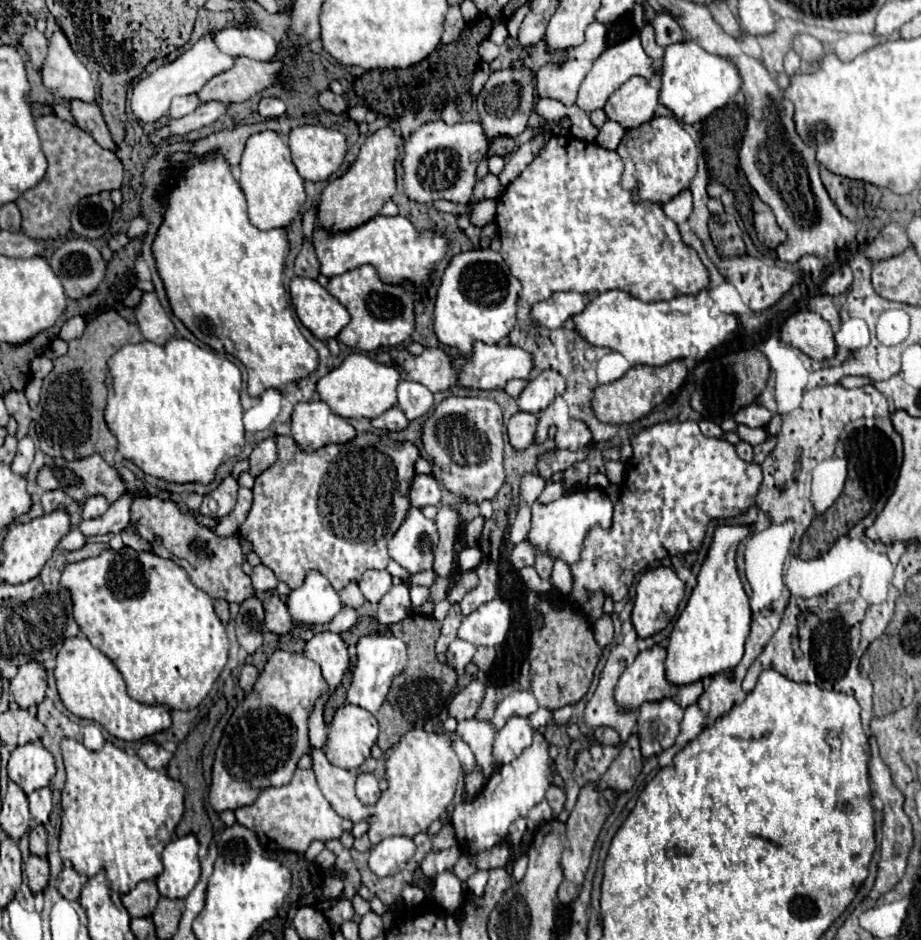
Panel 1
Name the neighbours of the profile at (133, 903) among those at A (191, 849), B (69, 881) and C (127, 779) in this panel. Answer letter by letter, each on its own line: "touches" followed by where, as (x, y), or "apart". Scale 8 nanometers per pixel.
A: touches (157, 888)
B: apart
C: touches (137, 884)

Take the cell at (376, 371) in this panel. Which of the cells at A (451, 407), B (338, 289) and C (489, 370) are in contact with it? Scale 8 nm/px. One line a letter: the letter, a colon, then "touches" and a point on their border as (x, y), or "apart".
A: apart
B: touches (363, 351)
C: apart

